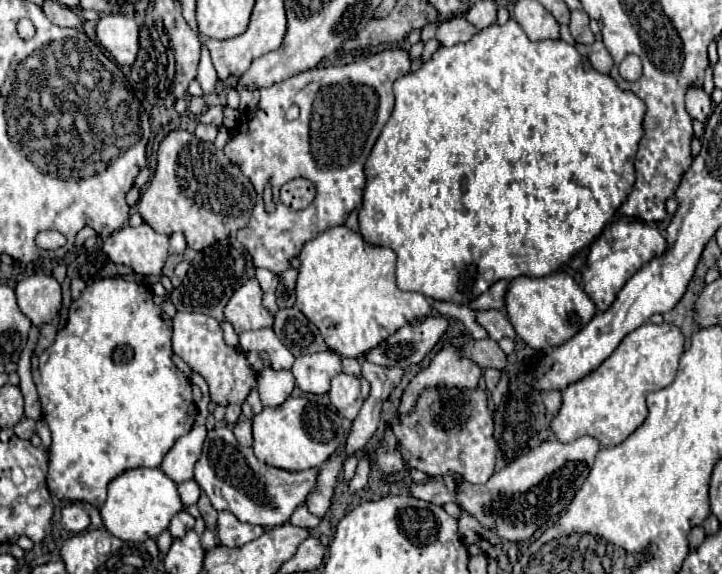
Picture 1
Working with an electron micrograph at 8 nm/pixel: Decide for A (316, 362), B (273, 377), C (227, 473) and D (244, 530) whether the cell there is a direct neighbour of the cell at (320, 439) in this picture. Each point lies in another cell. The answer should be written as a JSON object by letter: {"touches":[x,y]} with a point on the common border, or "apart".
{"A":{"touches":[306,395]},"B":{"touches":[281,403]},"C":{"touches":[279,467]},"D":"apart"}

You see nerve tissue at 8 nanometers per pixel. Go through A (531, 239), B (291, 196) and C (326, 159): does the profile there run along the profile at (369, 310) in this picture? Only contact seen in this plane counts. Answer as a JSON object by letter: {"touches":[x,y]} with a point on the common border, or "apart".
{"A":{"touches":[395,267]},"B":"apart","C":{"touches":[318,235]}}

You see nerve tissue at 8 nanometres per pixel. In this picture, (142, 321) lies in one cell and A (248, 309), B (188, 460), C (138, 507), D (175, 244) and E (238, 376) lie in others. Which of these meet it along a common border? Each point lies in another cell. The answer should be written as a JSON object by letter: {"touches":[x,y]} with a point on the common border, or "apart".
{"A":"apart","B":{"touches":[173,445]},"C":{"touches":[122,473]},"D":"apart","E":{"touches":[171,336]}}

